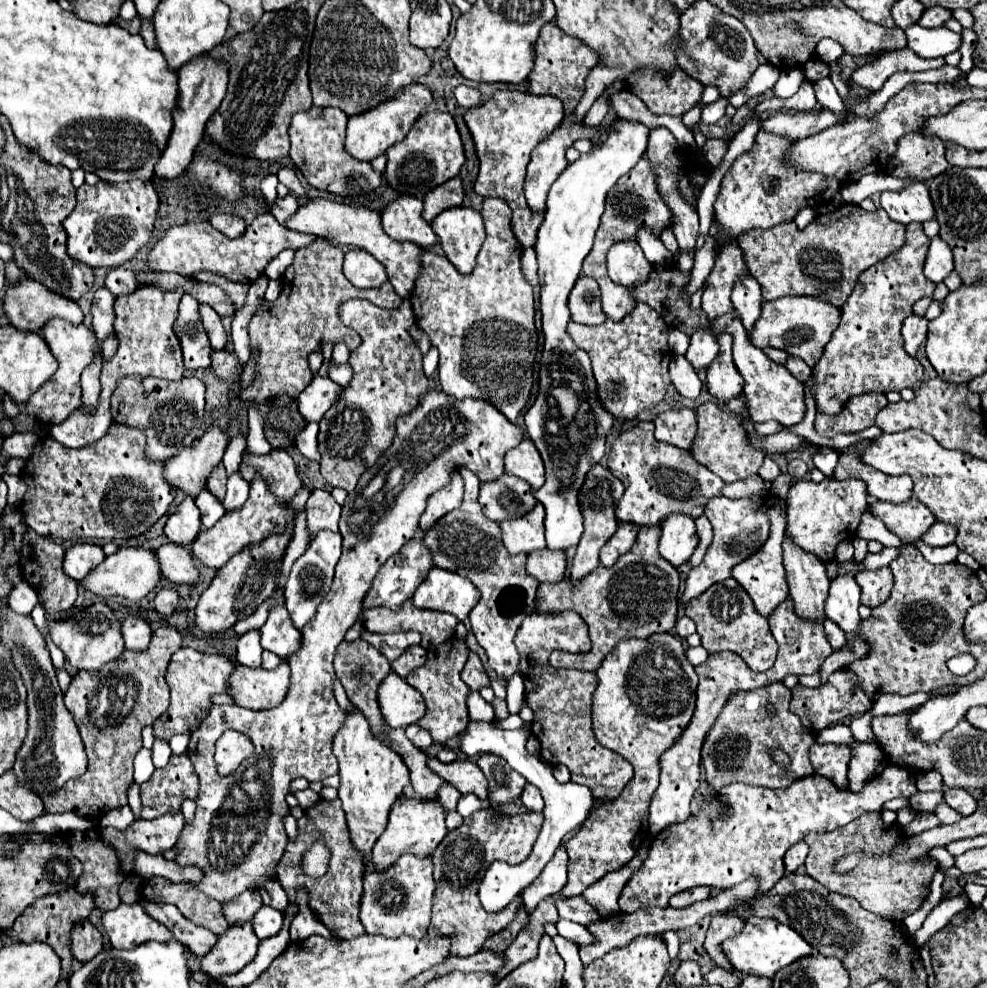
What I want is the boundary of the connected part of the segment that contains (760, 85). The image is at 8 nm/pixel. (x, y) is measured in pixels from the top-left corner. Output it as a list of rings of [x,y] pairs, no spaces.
[[[765,62],[765,64],[759,64],[759,68],[757,68],[757,70],[753,72],[753,76],[749,78],[749,82],[747,82],[741,90],[737,90],[737,92],[733,94],[733,96],[737,96],[737,108],[743,106],[743,104],[747,104],[749,98],[771,90],[773,84],[777,82],[779,74],[781,74],[781,70],[779,70],[777,66],[767,64],[767,62]]]

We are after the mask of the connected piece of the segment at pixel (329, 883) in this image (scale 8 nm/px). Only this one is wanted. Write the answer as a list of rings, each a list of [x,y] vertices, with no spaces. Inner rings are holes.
[[[339,798],[333,800],[333,802],[319,800],[315,806],[307,808],[303,818],[299,820],[299,838],[289,840],[287,854],[283,854],[283,858],[281,858],[279,866],[277,866],[277,880],[285,888],[285,892],[287,892],[291,902],[295,902],[295,888],[305,886],[309,890],[309,906],[313,908],[317,918],[335,936],[339,936],[343,940],[351,940],[351,938],[357,938],[357,936],[365,934],[363,924],[359,920],[359,902],[361,902],[361,892],[363,892],[363,870],[365,870],[363,866],[365,866],[363,856],[351,844],[347,818],[343,814]],[[319,840],[323,840],[323,844],[331,852],[329,870],[319,878],[311,878],[311,876],[307,876],[303,872],[301,864],[303,864],[305,852]]]

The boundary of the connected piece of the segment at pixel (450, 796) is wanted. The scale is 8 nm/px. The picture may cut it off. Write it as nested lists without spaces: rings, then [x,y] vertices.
[[[443,786],[441,790],[439,790],[439,804],[447,810],[447,812],[451,812],[451,810],[457,810],[457,800],[459,800],[459,792],[455,790],[455,788],[451,788],[451,786]]]

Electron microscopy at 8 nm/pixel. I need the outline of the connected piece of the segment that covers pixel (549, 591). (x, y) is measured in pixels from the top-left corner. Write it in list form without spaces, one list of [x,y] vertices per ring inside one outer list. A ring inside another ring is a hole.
[[[661,524],[651,526],[649,530],[639,528],[637,540],[633,548],[623,554],[611,568],[607,570],[593,570],[583,582],[571,584],[569,580],[561,580],[557,584],[539,584],[537,596],[535,596],[535,610],[539,614],[557,614],[565,610],[575,610],[585,624],[589,626],[589,636],[591,636],[591,650],[585,654],[569,654],[561,650],[553,650],[549,656],[549,664],[553,668],[577,668],[577,670],[591,670],[595,672],[597,666],[603,662],[603,658],[621,642],[627,638],[649,638],[653,634],[661,632],[673,632],[675,620],[677,620],[677,592],[679,592],[679,572],[675,566],[671,566],[661,554],[659,554],[659,534],[661,534]]]

